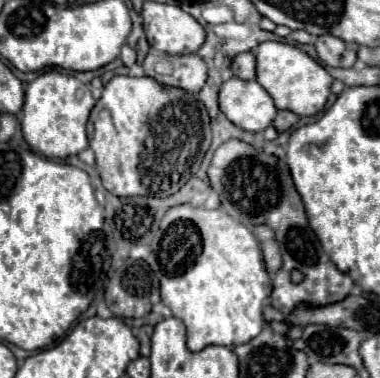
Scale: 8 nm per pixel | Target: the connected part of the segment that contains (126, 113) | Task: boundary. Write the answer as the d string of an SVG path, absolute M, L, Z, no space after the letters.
M113 77L101 99L95 103L87 123L89 147L97 159L97 171L103 179L103 187L117 197L149 195L169 197L181 189L181 185L199 169L205 151L211 143L211 127L205 105L191 93L179 87L167 87L153 77Z

